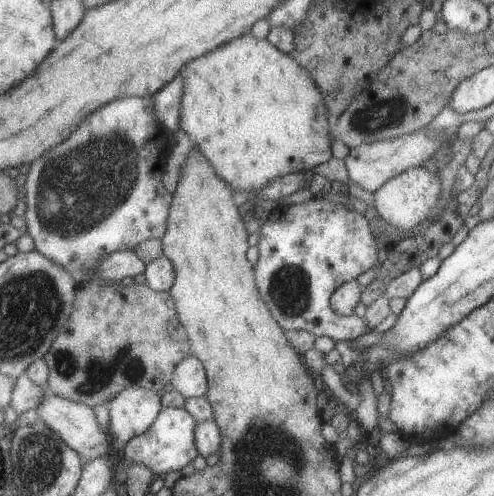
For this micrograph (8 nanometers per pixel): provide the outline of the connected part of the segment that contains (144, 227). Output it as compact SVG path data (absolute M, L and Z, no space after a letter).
M152 96L151 97L125 97L122 99L115 99L97 110L93 114L89 114L79 128L59 146L55 146L53 150L45 152L41 158L34 160L30 164L30 169L26 175L24 183L26 209L24 212L24 220L26 222L26 231L31 237L34 244L34 250L48 258L53 264L60 266L68 272L76 282L77 285L95 280L92 269L100 263L105 255L110 255L115 251L131 251L136 244L147 239L159 239L163 236L166 229L168 208L171 202L170 193L163 187L161 183L161 173L163 166L169 154L167 139L171 134L165 126L156 123L152 111Z

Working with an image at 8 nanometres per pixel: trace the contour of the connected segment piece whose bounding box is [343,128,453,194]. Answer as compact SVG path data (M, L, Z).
M423 128L421 131L413 131L394 139L363 143L349 149L344 157L346 174L356 185L373 194L386 180L405 172L408 168L421 167L425 161L434 158L437 149L446 151L452 139L443 133L426 133Z

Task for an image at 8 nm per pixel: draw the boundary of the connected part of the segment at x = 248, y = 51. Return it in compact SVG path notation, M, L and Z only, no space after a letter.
M251 34L237 36L229 41L225 46L219 46L211 50L209 54L201 55L190 60L181 70L183 76L183 98L180 102L180 117L178 123L180 128L191 138L192 146L197 147L201 155L209 161L214 171L228 184L231 190L245 193L257 193L267 183L299 171L308 171L315 168L318 164L327 162L331 158L330 134L328 125L330 118L326 114L324 102L316 84L310 74L299 66L296 60L289 55L279 52L277 47L269 44L265 39L256 39Z

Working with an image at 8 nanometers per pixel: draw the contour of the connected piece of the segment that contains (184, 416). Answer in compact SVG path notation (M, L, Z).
M161 407L157 413L157 418L149 428L140 435L130 438L124 446L123 460L124 466L143 465L153 474L154 478L162 478L166 472L180 470L197 455L194 443L194 428L196 420L183 408Z

